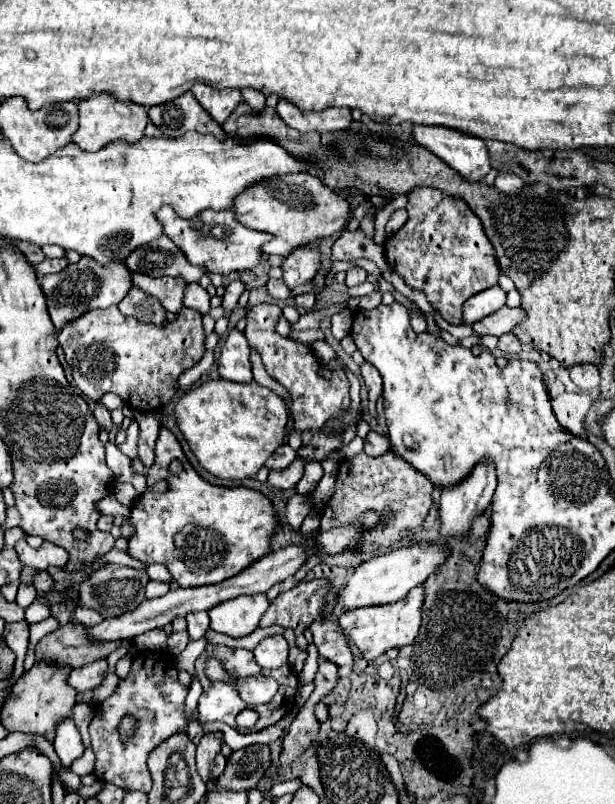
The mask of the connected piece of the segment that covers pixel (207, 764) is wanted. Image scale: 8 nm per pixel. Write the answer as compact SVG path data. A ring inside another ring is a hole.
M216 731L216 733L208 733L200 739L200 743L196 745L196 765L198 765L198 773L200 777L208 783L208 775L210 775L210 769L214 765L214 757L218 755L220 747L222 747L222 739L224 739L224 733L222 731Z

